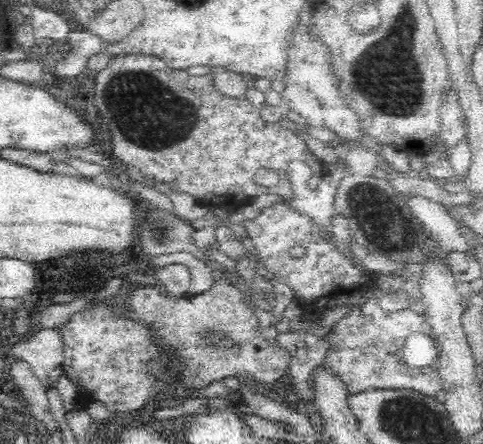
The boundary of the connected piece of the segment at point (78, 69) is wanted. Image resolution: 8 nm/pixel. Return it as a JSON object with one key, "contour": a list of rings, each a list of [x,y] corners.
{"contour":[[[70,28],[66,40],[69,45],[68,55],[66,58],[56,59],[52,68],[53,73],[66,75],[70,79],[80,75],[86,69],[88,60],[93,55],[104,53],[109,45],[108,41],[85,29],[78,31]]]}

